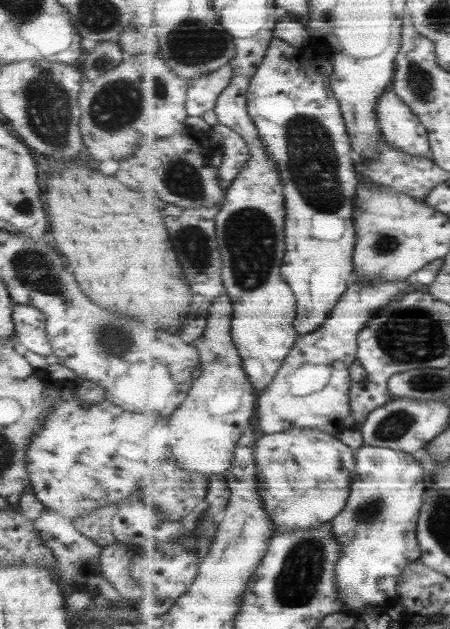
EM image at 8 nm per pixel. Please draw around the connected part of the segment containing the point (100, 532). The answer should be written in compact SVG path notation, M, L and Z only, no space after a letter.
M110 504L91 510L87 516L81 516L73 522L74 529L90 539L101 549L114 542L109 523L117 512L116 505Z

